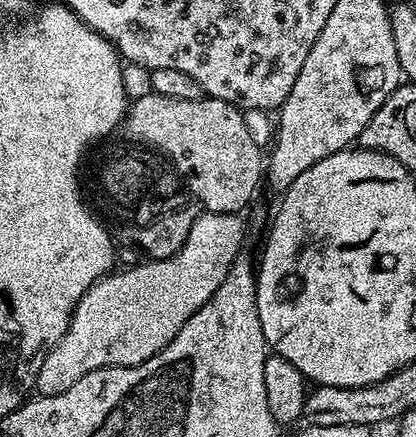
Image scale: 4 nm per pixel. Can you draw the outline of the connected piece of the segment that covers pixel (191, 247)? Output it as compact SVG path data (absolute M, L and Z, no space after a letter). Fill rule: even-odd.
M204 211L197 222L193 222L193 230L189 230L185 246L181 246L181 250L177 250L177 254L171 258L144 259L143 264L135 264L124 272L112 271L98 280L81 298L81 302L77 302L67 333L42 353L34 391L40 396L61 394L61 390L69 390L73 382L85 378L85 374L93 370L137 366L173 342L177 330L181 330L181 326L185 326L185 322L189 322L189 318L193 318L193 314L201 310L209 298L213 298L213 290L225 282L229 266L233 266L233 262L241 255L242 248L239 247L243 244L243 224L239 219L233 212Z

